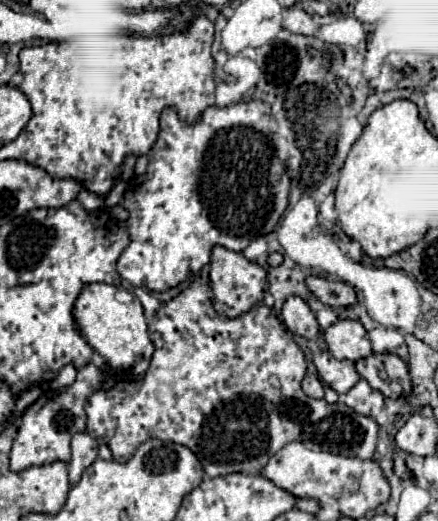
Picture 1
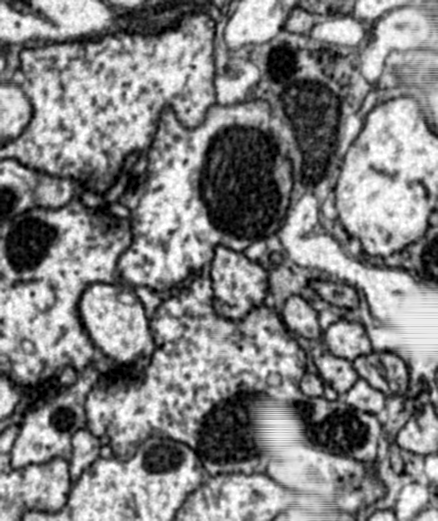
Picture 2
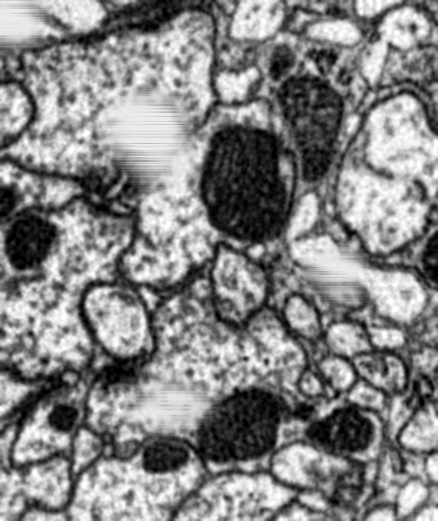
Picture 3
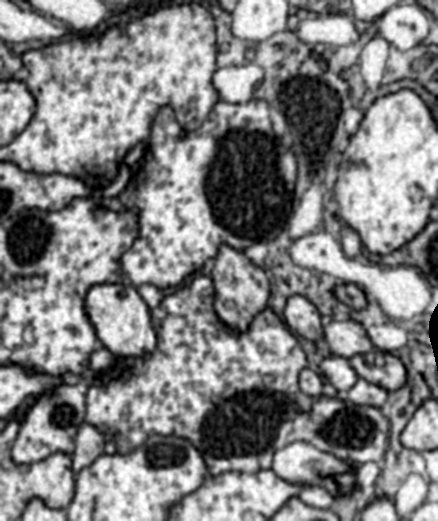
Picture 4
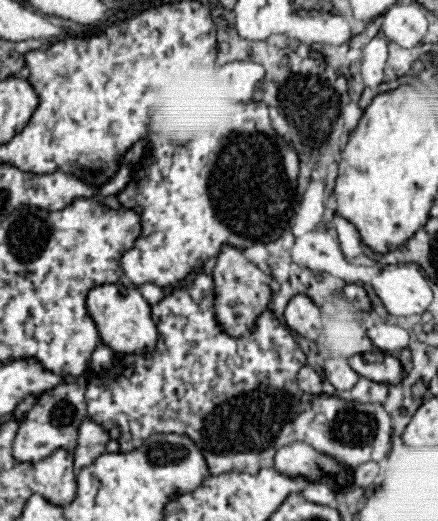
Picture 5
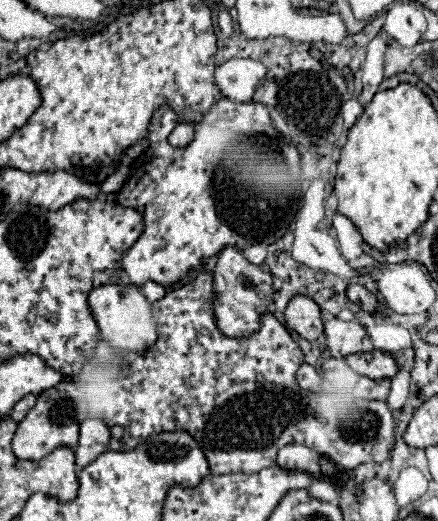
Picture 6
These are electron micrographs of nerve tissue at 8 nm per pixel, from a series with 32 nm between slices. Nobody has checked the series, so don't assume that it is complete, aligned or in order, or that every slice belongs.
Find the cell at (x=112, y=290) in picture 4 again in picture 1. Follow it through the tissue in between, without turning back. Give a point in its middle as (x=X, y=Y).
(x=106, y=323)

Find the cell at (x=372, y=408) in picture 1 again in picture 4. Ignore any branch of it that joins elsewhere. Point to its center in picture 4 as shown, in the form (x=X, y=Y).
(x=362, y=393)

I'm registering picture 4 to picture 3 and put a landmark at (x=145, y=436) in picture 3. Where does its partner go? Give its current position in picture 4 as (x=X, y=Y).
(x=145, y=436)

